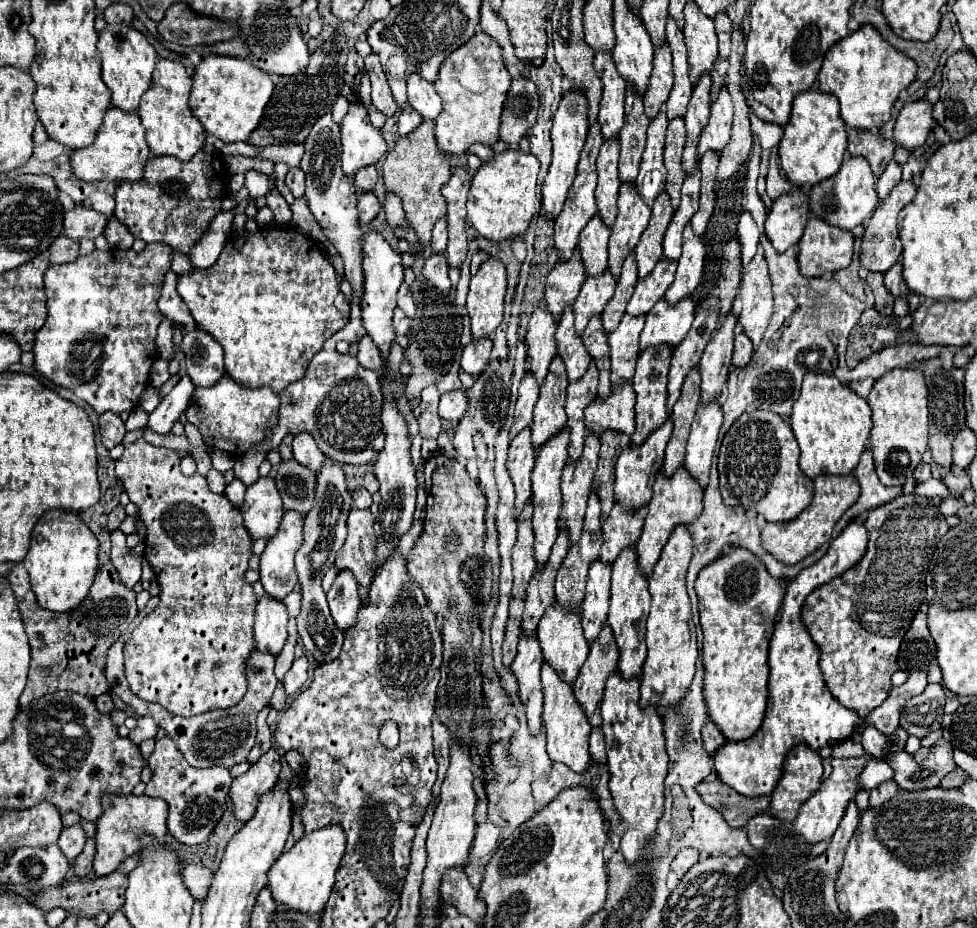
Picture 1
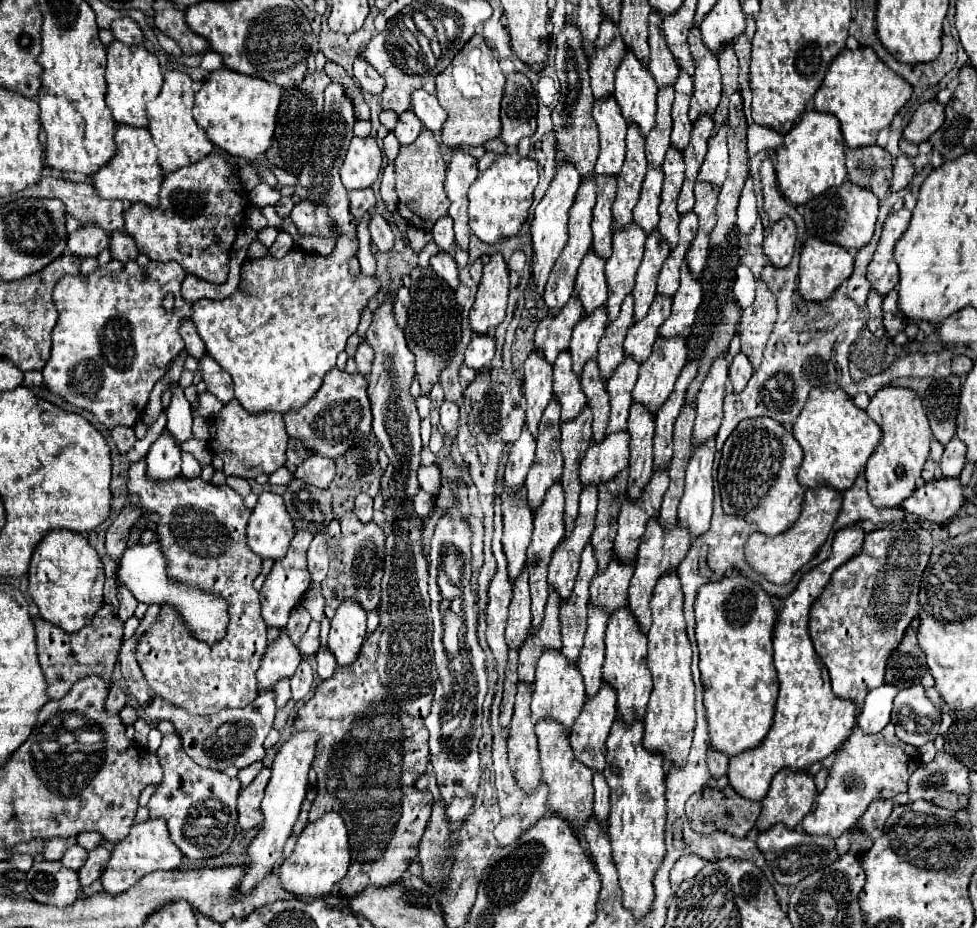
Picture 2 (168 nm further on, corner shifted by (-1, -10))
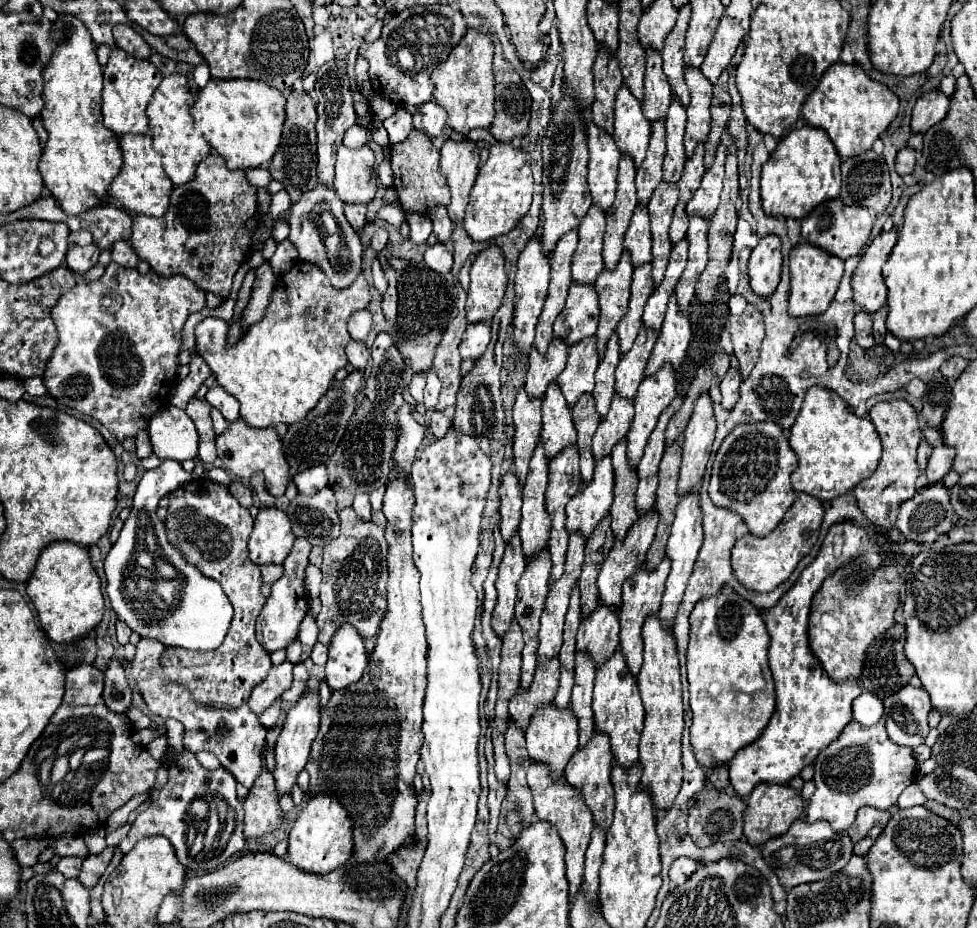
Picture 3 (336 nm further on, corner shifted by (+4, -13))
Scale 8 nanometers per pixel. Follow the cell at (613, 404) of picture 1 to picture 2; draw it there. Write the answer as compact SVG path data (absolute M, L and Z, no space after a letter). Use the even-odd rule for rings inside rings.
M628 433L606 435L602 443L592 443L586 451L584 461L580 463L582 487L600 485L612 481L628 465Z

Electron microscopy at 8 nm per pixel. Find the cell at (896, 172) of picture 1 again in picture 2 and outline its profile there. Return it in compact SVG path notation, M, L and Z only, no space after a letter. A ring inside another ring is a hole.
M900 153L894 161L894 177L892 177L892 191L902 191L910 185L914 177L914 165L912 165L912 159L904 153Z

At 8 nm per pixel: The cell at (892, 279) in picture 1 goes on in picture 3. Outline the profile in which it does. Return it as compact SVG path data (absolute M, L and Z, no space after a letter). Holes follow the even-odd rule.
M881 306L875 314L873 314L873 334L875 334L875 342L883 344L887 328L885 328L885 318L887 318L887 306Z

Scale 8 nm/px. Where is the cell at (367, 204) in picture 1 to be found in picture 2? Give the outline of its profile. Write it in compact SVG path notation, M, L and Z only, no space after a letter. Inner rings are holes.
M374 215L370 219L370 235L372 235L372 243L380 251L390 251L394 247L394 233L392 233L390 225L384 221L384 217Z

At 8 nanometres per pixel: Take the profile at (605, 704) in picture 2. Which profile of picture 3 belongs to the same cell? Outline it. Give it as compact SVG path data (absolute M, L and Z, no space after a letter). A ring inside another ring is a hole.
M595 730L591 740L587 742L587 746L577 748L565 768L567 782L571 786L577 786L583 792L585 802L591 808L595 822L601 822L601 826L605 826L605 830L609 828L609 818L613 816L613 786L609 780L611 760L613 760L613 754L611 754L611 746L609 746L609 736Z

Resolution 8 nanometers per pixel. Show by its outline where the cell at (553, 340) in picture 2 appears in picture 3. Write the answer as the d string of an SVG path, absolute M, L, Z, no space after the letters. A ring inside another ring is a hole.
M553 338L545 354L531 348L527 382L525 382L525 390L529 396L543 398L549 382L557 380L557 374L561 374L561 370L565 368L567 350L569 350L569 346L565 342L561 342L561 338Z

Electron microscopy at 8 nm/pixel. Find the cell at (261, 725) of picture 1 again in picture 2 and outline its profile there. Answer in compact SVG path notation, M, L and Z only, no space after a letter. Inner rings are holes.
M260 761L260 763L252 763L252 767L240 769L240 771L238 771L238 779L242 781L242 787L246 787L248 783L252 783L252 781L256 779L256 775L260 773L262 767L264 767L264 765L262 765L262 761Z

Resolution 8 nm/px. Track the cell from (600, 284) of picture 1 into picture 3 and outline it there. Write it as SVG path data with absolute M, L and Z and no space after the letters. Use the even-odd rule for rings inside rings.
M589 336L569 348L567 366L557 378L569 406L573 406L583 392L593 392L593 374L599 364L595 342L597 338Z

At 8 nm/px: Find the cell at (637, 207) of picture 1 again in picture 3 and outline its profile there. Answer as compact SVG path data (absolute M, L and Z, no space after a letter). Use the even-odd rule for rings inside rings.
M623 252L619 264L613 270L603 270L595 280L599 292L599 328L597 328L597 350L599 356L605 352L605 344L611 332L617 328L619 320L625 316L629 304L629 286L631 286L633 262L631 254Z

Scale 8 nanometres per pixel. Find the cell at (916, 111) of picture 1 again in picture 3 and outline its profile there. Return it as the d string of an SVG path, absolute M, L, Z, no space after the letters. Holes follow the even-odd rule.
M933 90L925 96L921 96L913 108L911 116L911 132L913 134L923 134L937 122L945 118L949 110L949 96L941 94L939 90Z

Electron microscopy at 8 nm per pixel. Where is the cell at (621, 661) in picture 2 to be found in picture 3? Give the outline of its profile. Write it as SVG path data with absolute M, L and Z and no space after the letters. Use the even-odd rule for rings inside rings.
M617 648L601 666L595 670L595 696L593 696L595 726L601 732L607 732L611 738L613 760L623 766L633 766L639 760L639 738L643 732L645 710L639 698L637 682L625 662L621 648Z

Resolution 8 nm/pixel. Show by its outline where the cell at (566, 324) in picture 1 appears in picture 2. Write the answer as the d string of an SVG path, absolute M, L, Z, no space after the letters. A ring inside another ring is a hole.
M568 351L560 353L554 363L552 389L554 389L554 397L558 399L560 409L562 409L562 417L560 417L562 423L576 419L582 413L582 409L586 407L586 395L582 395L580 379L572 371L572 359L570 359Z

